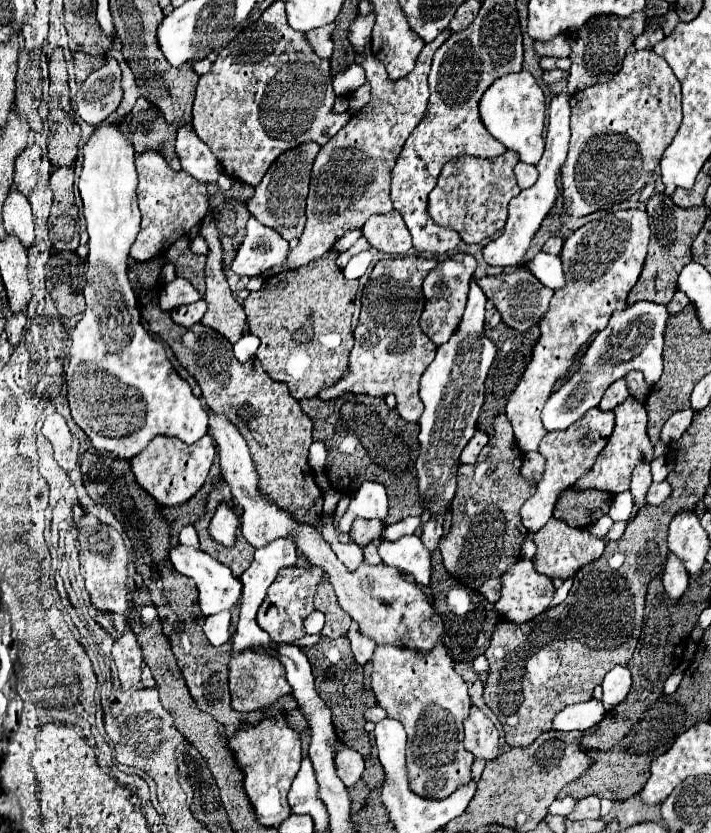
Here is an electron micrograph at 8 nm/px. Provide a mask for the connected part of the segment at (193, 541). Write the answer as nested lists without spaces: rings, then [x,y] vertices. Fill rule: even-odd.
[[[186,526],[186,528],[182,528],[180,534],[178,534],[178,542],[180,542],[180,544],[186,544],[186,546],[200,548],[200,546],[198,546],[198,536],[196,536],[194,526]]]

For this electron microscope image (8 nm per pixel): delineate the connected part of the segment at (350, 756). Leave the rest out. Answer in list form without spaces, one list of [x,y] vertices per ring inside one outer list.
[[[344,746],[336,754],[334,762],[336,762],[336,772],[338,772],[338,776],[346,788],[350,788],[352,784],[356,784],[360,780],[362,772],[364,772],[364,760],[356,750]]]

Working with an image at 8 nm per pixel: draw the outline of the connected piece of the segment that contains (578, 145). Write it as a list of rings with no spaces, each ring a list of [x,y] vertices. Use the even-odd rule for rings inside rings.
[[[652,50],[626,54],[622,62],[622,70],[606,84],[590,86],[582,92],[570,96],[570,144],[564,166],[560,168],[562,178],[562,198],[564,212],[570,216],[586,216],[596,210],[610,208],[628,200],[632,194],[640,192],[648,178],[654,174],[664,150],[674,140],[676,130],[682,122],[680,108],[680,82],[666,64]]]

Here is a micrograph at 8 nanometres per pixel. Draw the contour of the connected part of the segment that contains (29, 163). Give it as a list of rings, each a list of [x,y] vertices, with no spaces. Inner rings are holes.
[[[20,154],[16,156],[14,162],[14,188],[18,192],[22,192],[24,196],[28,196],[32,192],[32,188],[36,186],[36,178],[38,178],[38,160],[20,160]]]

